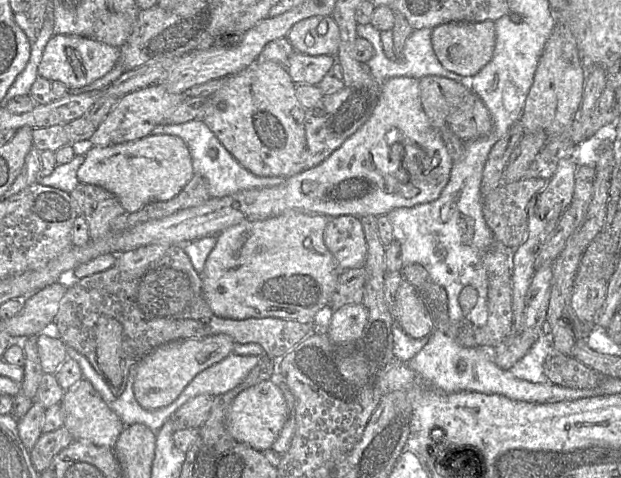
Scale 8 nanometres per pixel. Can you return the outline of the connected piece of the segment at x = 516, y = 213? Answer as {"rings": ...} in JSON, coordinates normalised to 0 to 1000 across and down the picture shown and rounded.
{"rings":[[[873,372],[810,381],[783,412],[778,412],[778,454],[783,471],[794,487],[797,502],[808,506],[813,515],[826,523],[845,506],[850,494],[850,425],[853,416],[870,404],[879,387],[881,377]]]}

